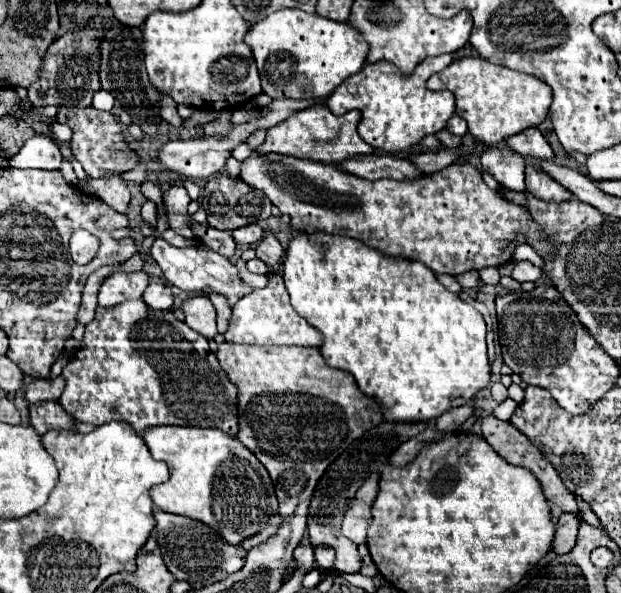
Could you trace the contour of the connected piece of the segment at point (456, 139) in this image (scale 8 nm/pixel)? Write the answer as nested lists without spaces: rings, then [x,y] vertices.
[[[440,130],[436,132],[436,136],[440,138],[440,142],[446,146],[446,148],[458,148],[462,144],[462,136],[454,136],[450,134],[448,130]]]

